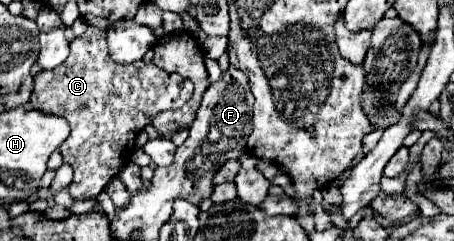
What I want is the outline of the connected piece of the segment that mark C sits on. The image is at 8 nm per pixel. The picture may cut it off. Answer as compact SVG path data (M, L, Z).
M87 26L85 34L71 42L71 52L61 66L43 70L35 76L31 106L37 110L51 108L51 112L61 114L69 122L71 136L59 150L75 172L69 194L75 200L83 200L99 194L131 160L135 152L135 132L139 134L159 112L179 110L189 102L193 91L191 80L159 70L153 62L147 64L139 60L129 66L115 64L109 58L105 30Z

